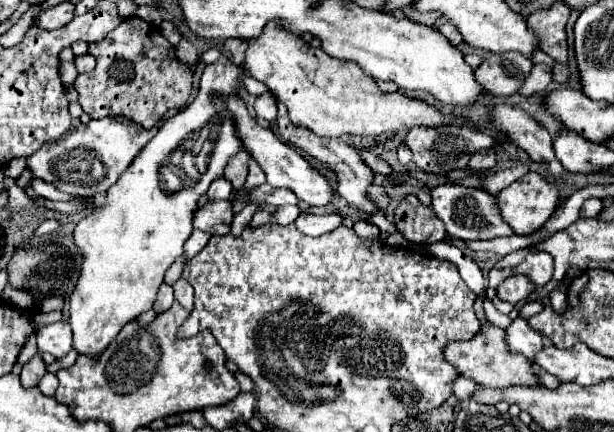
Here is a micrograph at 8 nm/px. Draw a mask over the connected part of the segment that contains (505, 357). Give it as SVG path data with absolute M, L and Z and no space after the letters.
M492 325L480 329L472 339L468 341L450 341L444 347L444 359L452 363L460 375L484 383L486 387L510 387L510 385L538 385L538 379L532 371L532 363L524 357L508 349L508 343L504 339L504 329Z

